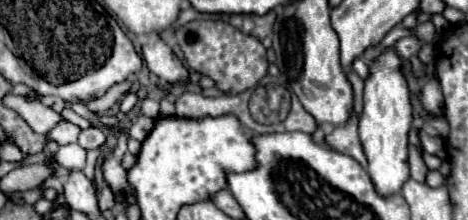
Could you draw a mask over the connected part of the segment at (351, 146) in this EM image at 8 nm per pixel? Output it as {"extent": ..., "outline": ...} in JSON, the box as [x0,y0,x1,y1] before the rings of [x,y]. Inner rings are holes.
{"extent":[327,118,367,168],"outline":[[[349,118],[345,126],[339,126],[333,130],[333,134],[327,136],[327,144],[351,158],[355,158],[363,168],[367,166],[367,160],[365,160],[365,154],[363,148],[361,148],[361,142],[359,142],[359,136],[357,136],[357,122],[359,118]]]}

